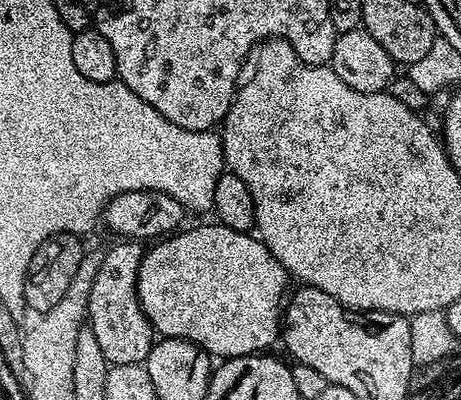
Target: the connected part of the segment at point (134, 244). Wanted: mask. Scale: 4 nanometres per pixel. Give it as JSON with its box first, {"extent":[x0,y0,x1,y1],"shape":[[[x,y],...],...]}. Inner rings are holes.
{"extent":[86,239,157,366],"shape":[[[135,239],[119,242],[120,245],[103,253],[103,262],[97,271],[97,279],[93,279],[93,291],[89,295],[86,324],[93,331],[93,339],[97,339],[108,366],[142,365],[157,340],[155,329],[149,323],[137,295],[137,275],[145,249]]]}

